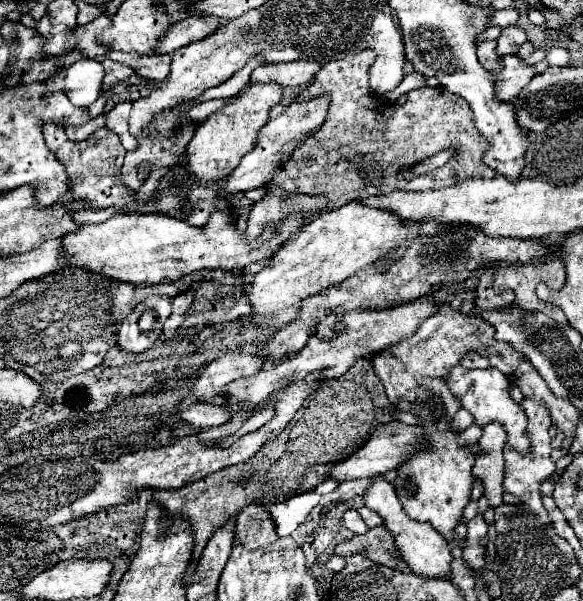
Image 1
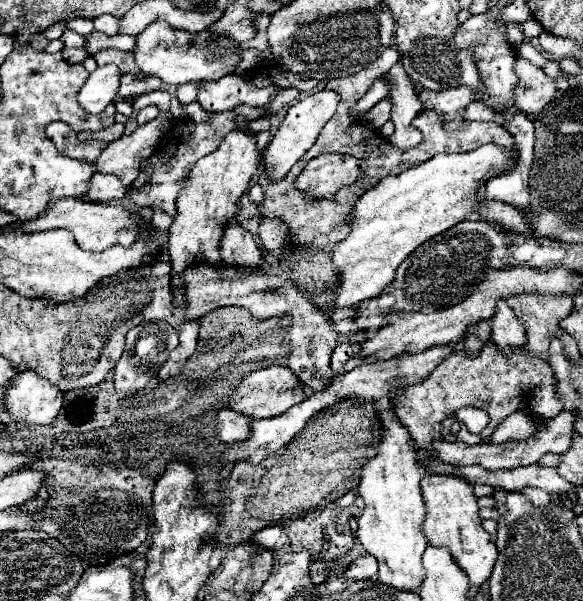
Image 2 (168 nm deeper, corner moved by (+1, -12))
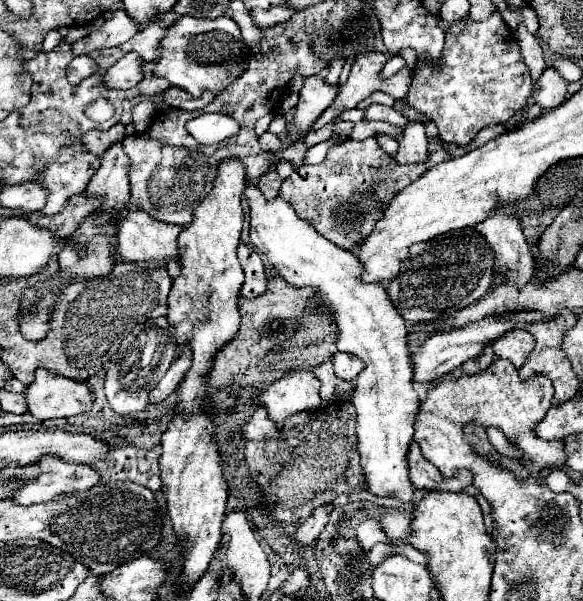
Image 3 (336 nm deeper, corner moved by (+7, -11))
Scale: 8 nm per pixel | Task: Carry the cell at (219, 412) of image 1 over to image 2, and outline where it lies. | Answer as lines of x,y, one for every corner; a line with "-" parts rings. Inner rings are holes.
220,410
218,418
216,418
218,438
226,444
244,440
246,432
248,432
248,422
250,422
250,418
242,416
242,414
236,414
230,410

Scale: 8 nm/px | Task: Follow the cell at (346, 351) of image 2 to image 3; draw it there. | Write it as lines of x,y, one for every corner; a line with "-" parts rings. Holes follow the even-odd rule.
348,353
334,355
332,363
336,369
336,377
340,377
344,381
354,381
358,377
358,373
364,369
364,363
360,363
360,359
356,359
356,355
348,355

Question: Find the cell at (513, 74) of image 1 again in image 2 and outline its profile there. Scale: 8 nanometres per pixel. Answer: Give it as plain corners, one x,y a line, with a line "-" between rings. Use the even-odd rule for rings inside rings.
522,58
516,60
514,72
518,76
518,84
514,88
514,106
524,114
540,114
556,94
554,80
546,76
538,66

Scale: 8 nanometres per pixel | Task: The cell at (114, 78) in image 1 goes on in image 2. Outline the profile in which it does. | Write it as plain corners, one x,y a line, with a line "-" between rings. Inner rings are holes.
124,74
120,78
118,96
134,98
134,96
140,96
140,94
146,94
146,92
154,92
154,90
160,90
160,88
162,88
162,80
158,80
156,76
154,78
150,76
150,78
144,78
144,80
138,80
132,74

